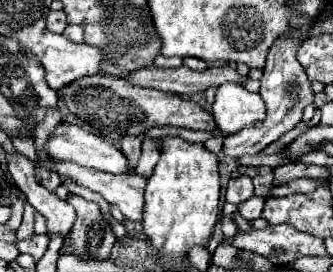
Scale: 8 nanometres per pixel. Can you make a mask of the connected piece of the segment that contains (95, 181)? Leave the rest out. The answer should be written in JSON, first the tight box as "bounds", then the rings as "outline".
{"bounds":[49,158,143,222],"outline":[[[49,158],[51,168],[61,176],[69,178],[75,184],[99,192],[109,204],[117,206],[127,220],[141,222],[143,216],[143,176],[137,174],[107,174],[91,170],[85,166],[75,166],[75,162],[59,162]]]}

